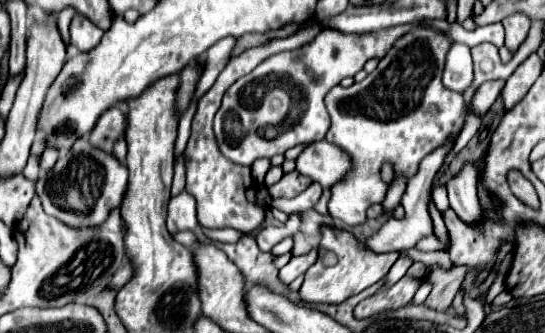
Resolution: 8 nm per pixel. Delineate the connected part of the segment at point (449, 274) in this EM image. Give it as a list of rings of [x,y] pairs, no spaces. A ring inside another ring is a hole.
[[[439,264],[427,266],[427,278],[431,280],[433,290],[425,304],[433,310],[447,310],[459,288],[463,286],[467,270],[467,266],[453,266],[451,270],[443,270]]]

